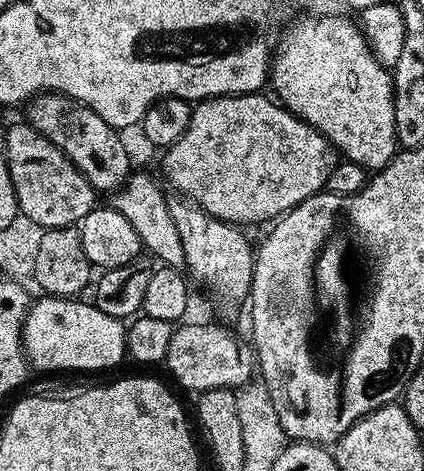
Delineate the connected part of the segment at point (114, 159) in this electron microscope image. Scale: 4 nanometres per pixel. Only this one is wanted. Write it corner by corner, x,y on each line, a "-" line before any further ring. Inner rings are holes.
43,93
34,96
28,104
28,121
32,129
36,129
52,145
56,145
84,173
84,177
94,186
95,192
113,193
119,189
125,188
126,180
132,174
130,167
130,155
126,152
126,147
122,144
119,132
100,113
88,109
75,99
69,99
66,95
55,95
53,93

